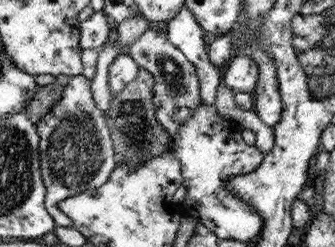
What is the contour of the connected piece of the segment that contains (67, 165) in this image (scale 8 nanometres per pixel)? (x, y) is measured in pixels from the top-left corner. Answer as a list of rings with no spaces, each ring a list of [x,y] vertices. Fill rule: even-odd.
[[[85,75],[73,76],[69,82],[63,86],[63,96],[55,102],[51,111],[41,118],[37,123],[39,142],[39,157],[42,181],[46,187],[44,206],[53,215],[57,226],[69,227],[74,221],[67,214],[63,213],[61,204],[68,197],[73,197],[81,192],[87,192],[98,186],[100,181],[109,179],[111,171],[115,169],[115,149],[111,143],[112,133],[109,125],[105,125],[103,110],[98,108],[94,100],[93,82]]]

